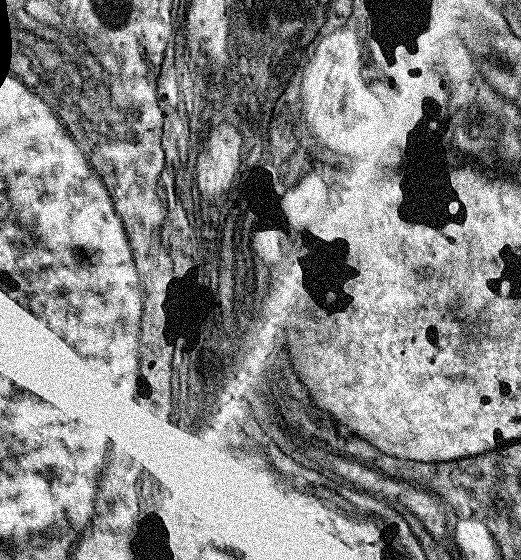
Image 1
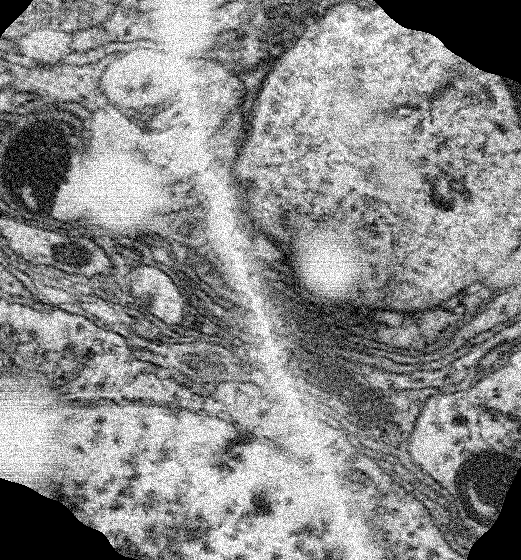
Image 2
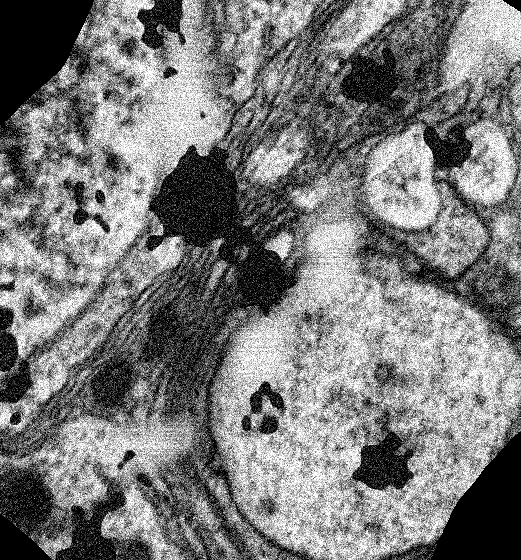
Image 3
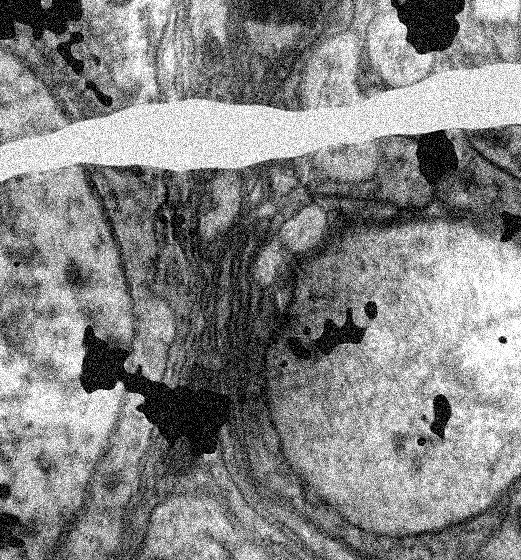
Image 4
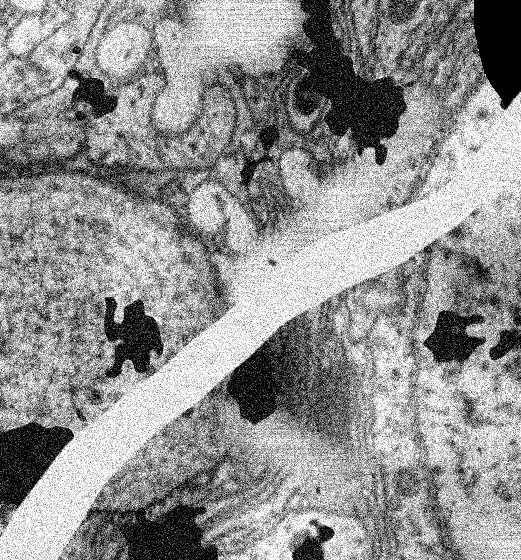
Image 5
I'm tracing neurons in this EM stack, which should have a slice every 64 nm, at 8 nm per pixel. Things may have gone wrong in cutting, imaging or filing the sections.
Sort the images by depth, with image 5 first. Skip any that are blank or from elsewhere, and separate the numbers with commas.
5, 2, 4, 1, 3

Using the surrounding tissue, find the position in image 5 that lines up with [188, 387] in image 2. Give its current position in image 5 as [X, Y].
[398, 282]

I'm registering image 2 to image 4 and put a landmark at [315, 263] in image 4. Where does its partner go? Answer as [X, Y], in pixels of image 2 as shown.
[249, 208]

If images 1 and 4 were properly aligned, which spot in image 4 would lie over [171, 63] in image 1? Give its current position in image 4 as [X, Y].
[171, 37]

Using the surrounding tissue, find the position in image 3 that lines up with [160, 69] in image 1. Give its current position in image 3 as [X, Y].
[273, 53]

